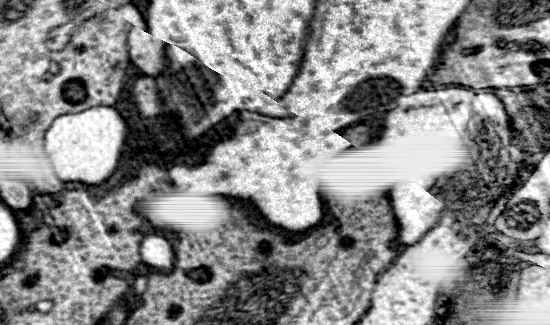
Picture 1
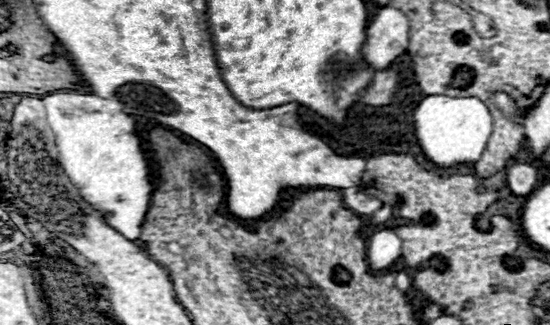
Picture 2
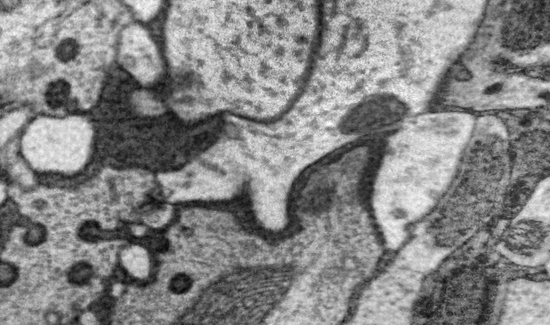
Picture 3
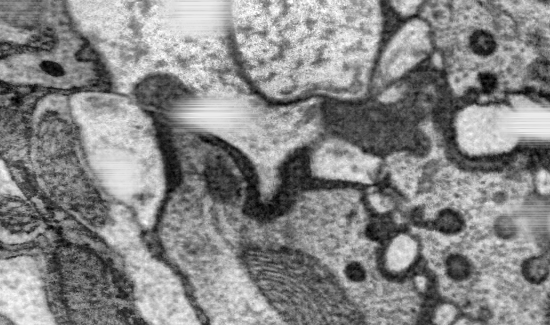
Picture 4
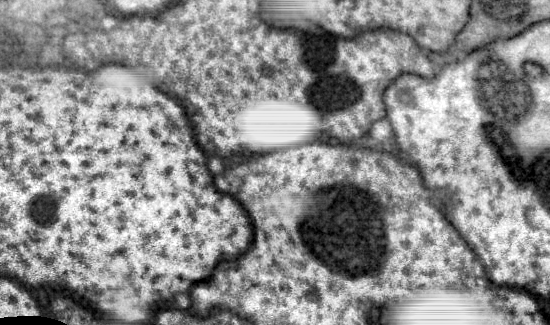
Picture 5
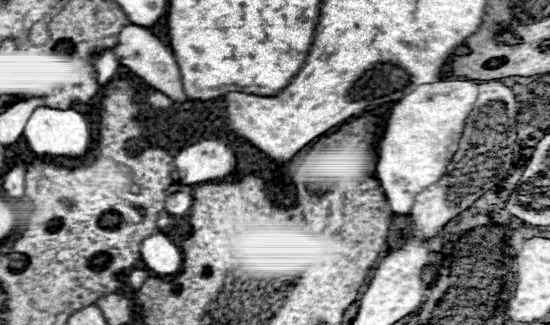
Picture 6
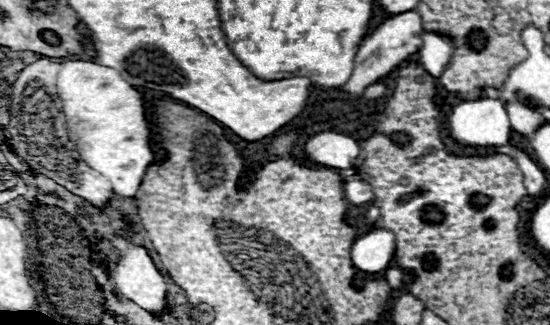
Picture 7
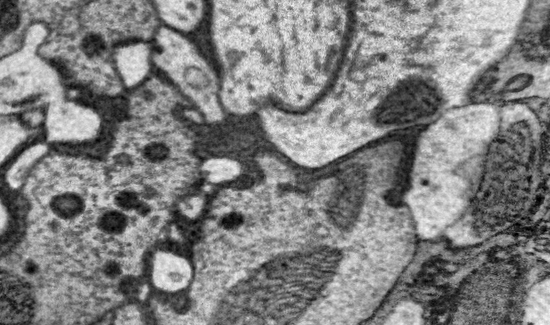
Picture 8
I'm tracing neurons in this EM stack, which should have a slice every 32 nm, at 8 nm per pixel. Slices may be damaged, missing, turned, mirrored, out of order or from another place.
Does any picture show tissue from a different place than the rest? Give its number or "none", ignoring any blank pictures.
5

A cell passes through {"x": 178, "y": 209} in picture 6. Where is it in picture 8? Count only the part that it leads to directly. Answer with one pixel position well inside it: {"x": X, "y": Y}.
{"x": 193, "y": 206}

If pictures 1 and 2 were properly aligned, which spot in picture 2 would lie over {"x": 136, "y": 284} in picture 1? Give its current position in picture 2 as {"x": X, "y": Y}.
{"x": 406, "y": 278}

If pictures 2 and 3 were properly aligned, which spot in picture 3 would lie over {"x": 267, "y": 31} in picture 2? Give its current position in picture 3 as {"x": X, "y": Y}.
{"x": 259, "y": 44}

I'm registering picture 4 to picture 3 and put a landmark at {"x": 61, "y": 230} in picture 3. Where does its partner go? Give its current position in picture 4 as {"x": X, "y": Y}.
{"x": 477, "y": 222}

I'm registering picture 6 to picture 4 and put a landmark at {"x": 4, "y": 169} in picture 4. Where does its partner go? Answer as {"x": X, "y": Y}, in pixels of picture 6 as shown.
{"x": 542, "y": 151}

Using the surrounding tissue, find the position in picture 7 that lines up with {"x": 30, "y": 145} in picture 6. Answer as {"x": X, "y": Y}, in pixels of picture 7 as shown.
{"x": 506, "y": 141}

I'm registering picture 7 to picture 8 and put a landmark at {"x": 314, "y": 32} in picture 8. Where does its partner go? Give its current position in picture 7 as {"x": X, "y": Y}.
{"x": 253, "y": 4}

